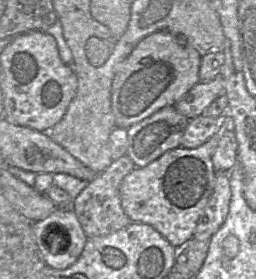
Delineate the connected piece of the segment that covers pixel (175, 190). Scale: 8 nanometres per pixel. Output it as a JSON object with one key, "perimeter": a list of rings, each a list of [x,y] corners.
{"perimeter":[[[223,116],[219,130],[197,148],[175,148],[146,167],[135,168],[121,182],[120,199],[125,214],[134,223],[152,226],[176,249],[189,241],[213,193],[216,170],[212,156],[221,138],[232,130],[231,120]]]}

